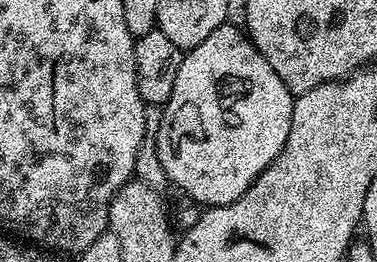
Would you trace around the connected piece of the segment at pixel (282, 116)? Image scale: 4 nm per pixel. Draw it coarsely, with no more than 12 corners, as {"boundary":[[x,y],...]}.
{"boundary":[[239,25],[179,59],[156,162],[204,208],[238,200],[294,96]]}

